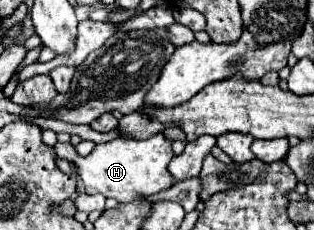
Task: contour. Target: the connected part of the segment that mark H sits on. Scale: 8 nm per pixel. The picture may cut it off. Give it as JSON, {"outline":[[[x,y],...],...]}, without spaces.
{"outline":[[[162,133],[150,137],[150,139],[114,139],[110,143],[96,145],[90,155],[80,157],[76,155],[74,147],[70,143],[56,143],[54,151],[58,157],[68,159],[76,165],[76,173],[84,183],[86,193],[102,193],[106,197],[116,199],[118,203],[132,203],[138,197],[154,195],[162,189],[168,189],[172,185],[168,163],[174,157],[172,153],[172,141],[168,141]]]}

